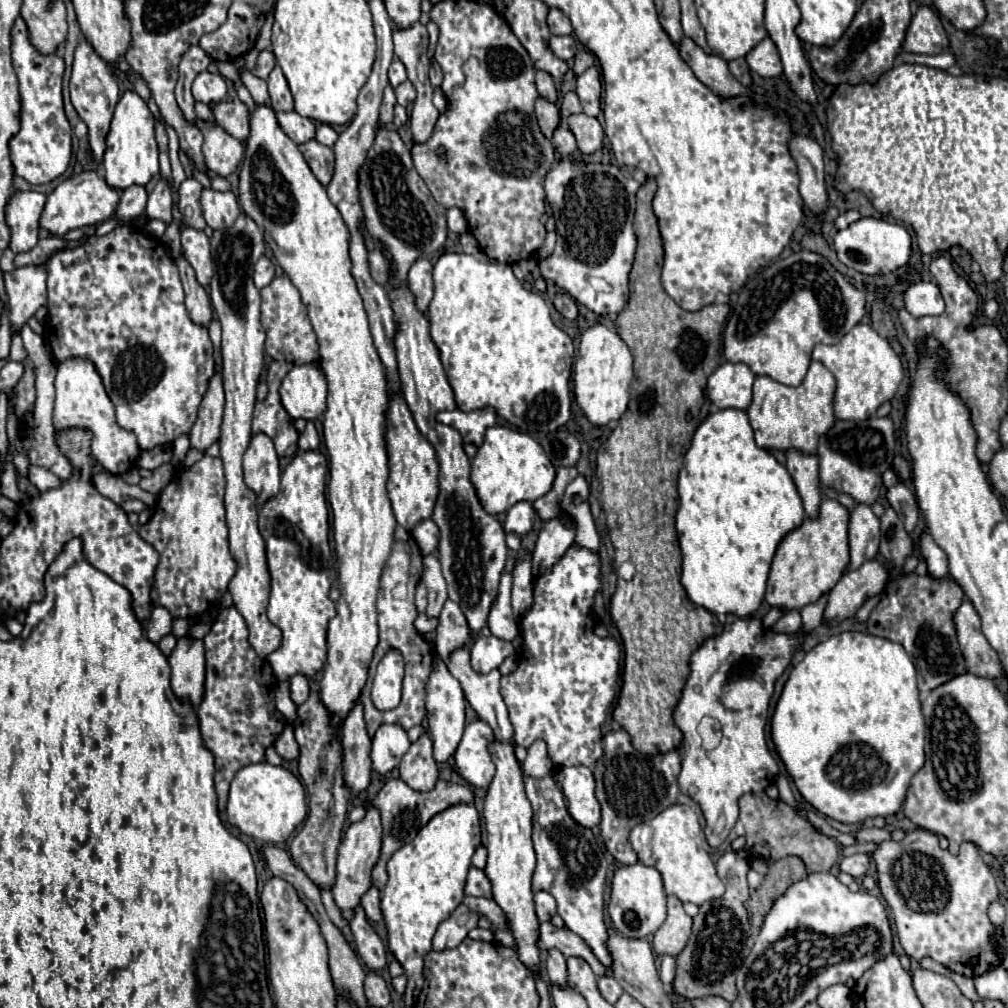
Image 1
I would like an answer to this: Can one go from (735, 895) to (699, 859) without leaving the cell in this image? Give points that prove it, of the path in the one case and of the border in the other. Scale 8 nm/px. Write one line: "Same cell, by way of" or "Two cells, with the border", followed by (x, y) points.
Two cells, with the border (699, 906), (705, 904), (706, 902), (720, 899), (725, 894), (726, 887), (723, 881), (721, 881), (719, 875), (717, 875), (716, 863)

